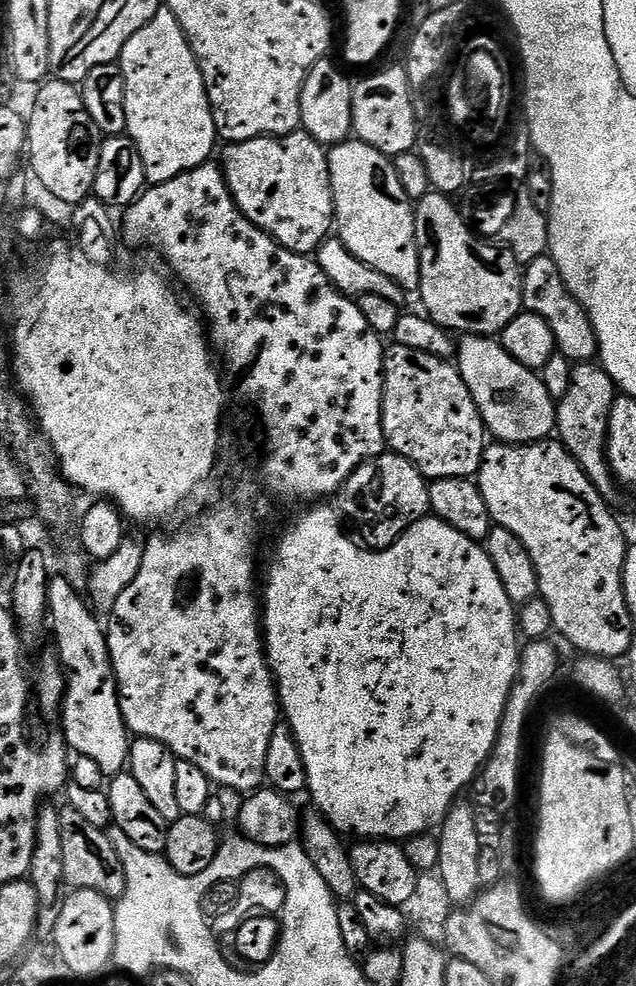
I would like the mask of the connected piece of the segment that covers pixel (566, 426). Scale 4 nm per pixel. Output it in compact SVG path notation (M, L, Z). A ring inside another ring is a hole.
M599 363L576 364L572 369L572 381L566 394L556 404L555 435L567 448L592 483L601 493L608 494L614 485L614 477L606 463L606 437L608 419L612 413L612 404L618 398L618 389L612 379L604 373Z

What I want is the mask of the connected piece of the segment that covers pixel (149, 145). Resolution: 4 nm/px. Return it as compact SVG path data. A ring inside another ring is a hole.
M167 6L161 7L156 17L146 26L142 26L142 30L138 30L138 34L130 38L130 42L126 42L118 65L125 82L124 115L128 123L126 132L142 154L142 166L146 166L148 184L170 182L170 178L178 178L183 172L209 163L213 159L212 151L218 145L212 104L208 101L200 61L192 52L178 18ZM167 164L172 164L172 169L164 172Z

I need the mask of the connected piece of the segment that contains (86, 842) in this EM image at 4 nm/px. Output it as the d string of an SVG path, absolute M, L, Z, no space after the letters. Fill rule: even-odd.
M70 806L60 812L62 862L64 863L64 882L69 889L94 890L115 902L126 890L121 853L116 852L112 840L105 829L94 826L94 822L86 822L78 810Z

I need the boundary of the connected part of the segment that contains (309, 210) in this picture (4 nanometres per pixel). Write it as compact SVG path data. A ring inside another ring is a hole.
M297 130L288 136L259 136L241 144L229 143L225 148L224 181L243 216L284 248L315 253L329 239L336 214L325 145Z

